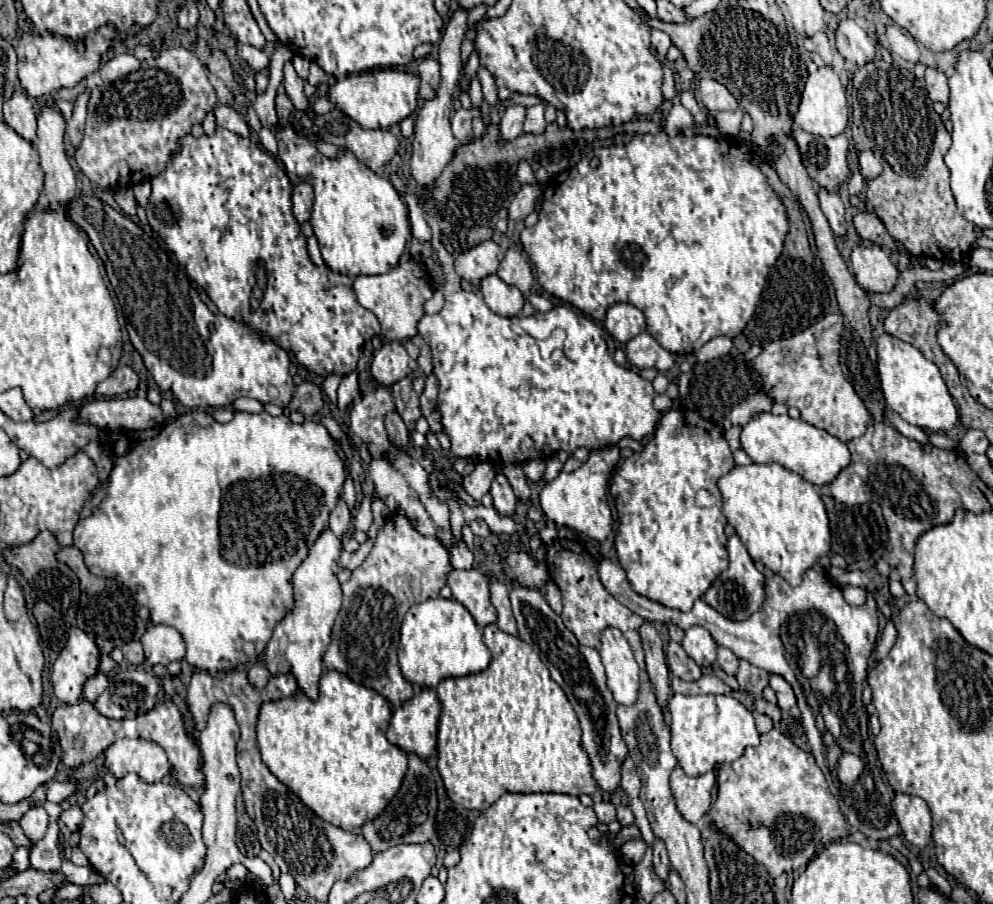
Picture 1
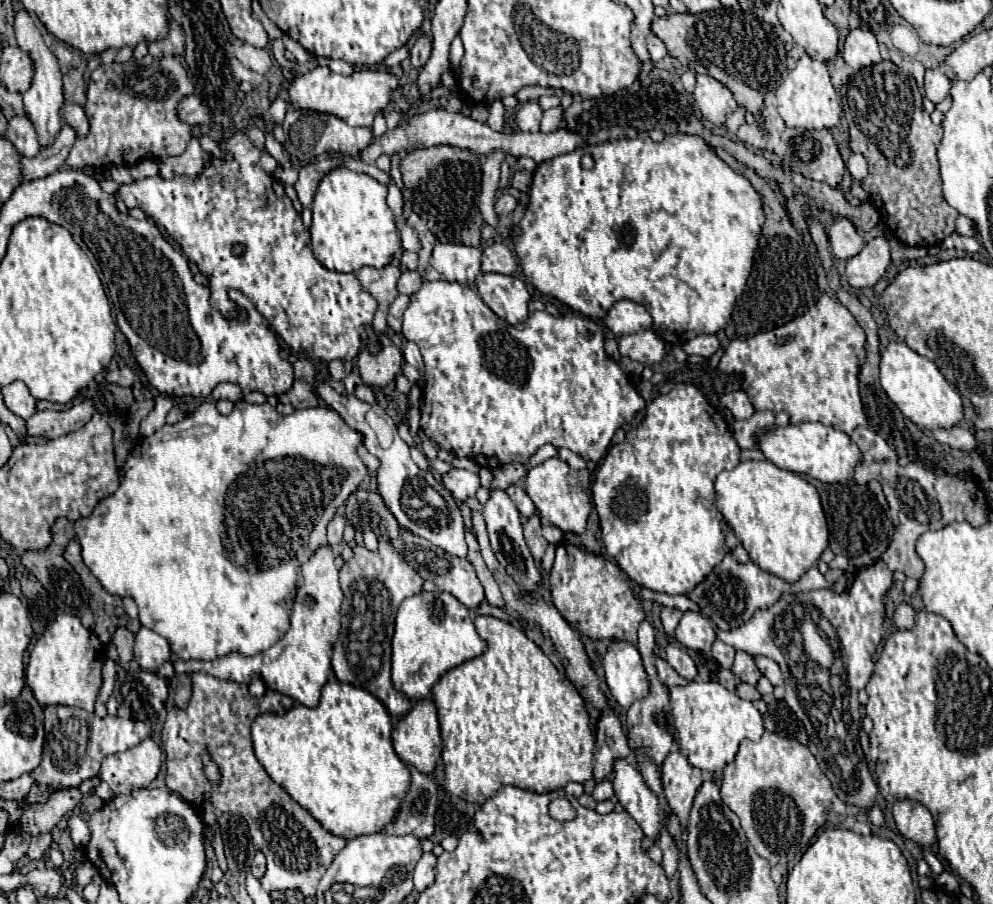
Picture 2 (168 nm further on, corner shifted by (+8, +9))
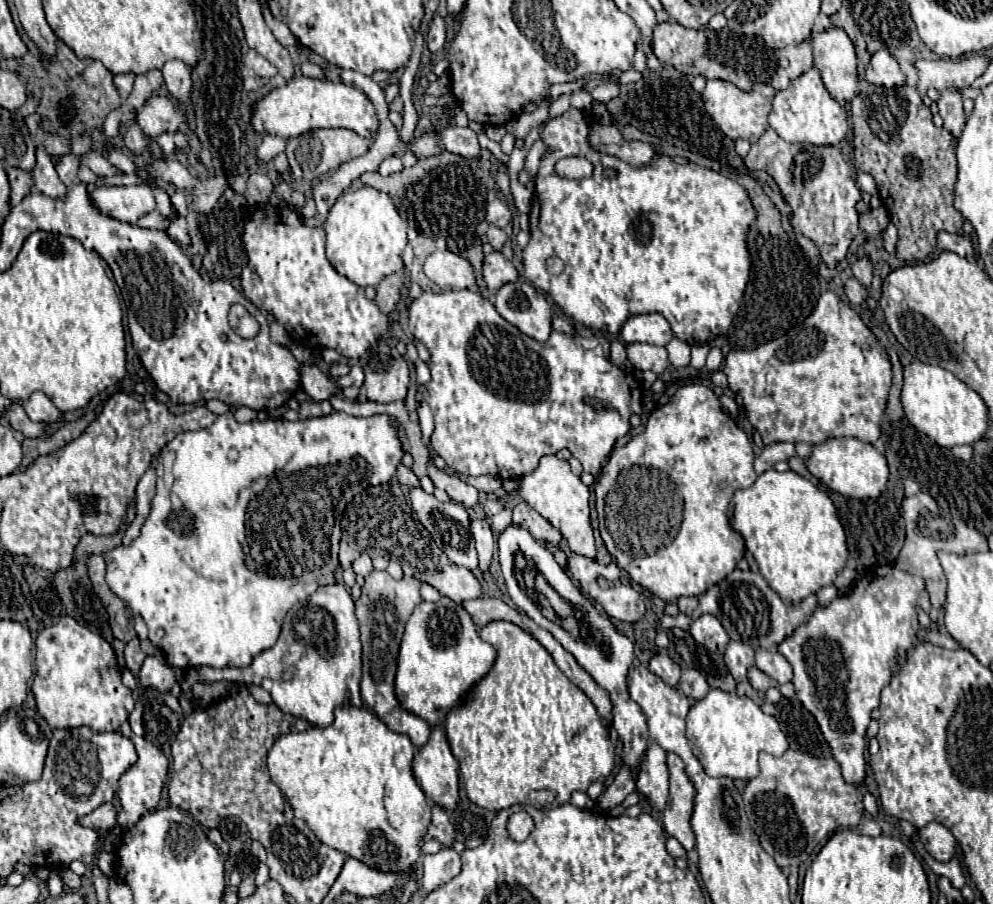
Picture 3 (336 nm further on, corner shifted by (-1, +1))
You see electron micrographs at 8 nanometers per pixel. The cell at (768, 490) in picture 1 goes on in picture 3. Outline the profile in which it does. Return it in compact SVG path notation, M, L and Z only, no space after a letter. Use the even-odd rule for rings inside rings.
M767 470L749 488L735 490L731 526L743 536L759 572L785 604L799 602L831 584L847 562L845 530L831 498L793 470Z

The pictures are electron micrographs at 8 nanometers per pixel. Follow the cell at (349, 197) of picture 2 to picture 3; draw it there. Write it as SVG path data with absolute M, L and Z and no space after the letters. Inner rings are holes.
M371 186L343 192L325 220L325 254L331 266L357 286L375 286L383 276L403 270L401 254L407 246L407 224L393 206L389 194Z

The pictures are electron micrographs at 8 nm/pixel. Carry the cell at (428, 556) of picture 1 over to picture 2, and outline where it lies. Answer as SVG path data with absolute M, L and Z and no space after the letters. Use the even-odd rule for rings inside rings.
M380 540L378 552L370 552L364 546L356 546L354 556L340 570L340 586L344 592L344 602L342 602L340 640L332 656L334 674L340 682L368 690L372 696L376 696L386 706L386 710L394 718L404 718L404 714L408 714L408 710L412 708L412 702L404 694L396 692L390 680L390 640L394 634L394 618L396 618L396 610L400 602L408 596L418 594L422 590L422 582L424 580L404 562L404 558L396 554L396 550L392 550L392 544L388 540Z

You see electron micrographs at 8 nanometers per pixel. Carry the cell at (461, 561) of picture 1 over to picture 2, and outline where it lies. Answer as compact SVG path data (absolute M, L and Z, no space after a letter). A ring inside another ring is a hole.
M322 382L314 386L314 394L318 394L320 398L324 398L324 402L334 408L356 432L360 432L364 436L364 446L380 458L382 466L378 470L378 490L384 498L384 502L388 502L388 508L392 510L392 514L396 516L396 520L412 530L414 534L426 538L428 542L432 542L434 546L442 548L444 552L458 556L458 558L466 558L466 540L464 540L464 522L462 522L462 514L460 508L456 504L456 500L452 498L452 494L448 494L448 490L444 488L442 482L438 482L434 478L434 474L430 470L420 470L414 460L410 458L410 448L408 444L398 436L398 428L396 422L388 416L388 412L378 406L378 404L366 404L354 396L346 396L346 394L338 394L330 384ZM422 484L432 486L434 490L440 492L440 496L446 502L444 510L436 510L430 508L426 504L422 504L422 500L412 500L410 496L416 496L422 490Z

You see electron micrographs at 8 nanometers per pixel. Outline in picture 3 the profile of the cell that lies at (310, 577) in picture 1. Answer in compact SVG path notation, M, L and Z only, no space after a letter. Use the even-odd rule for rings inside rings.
M341 582L323 584L311 596L309 610L325 612L301 612L301 606L293 606L285 616L285 626L277 644L261 652L251 666L245 668L189 668L181 682L183 692L189 692L195 682L237 682L245 686L263 686L271 692L273 702L287 714L305 718L315 726L329 726L333 722L333 710L337 706L363 706L359 694L361 680L361 642L359 624L355 618L355 606L349 590Z

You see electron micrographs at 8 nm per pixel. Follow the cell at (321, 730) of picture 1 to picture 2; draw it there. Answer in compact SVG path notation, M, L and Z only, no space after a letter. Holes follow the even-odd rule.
M330 678L322 690L320 704L306 708L296 704L284 716L262 714L252 724L252 742L258 762L268 776L280 784L304 810L308 810L330 834L346 840L382 832L400 812L402 798L410 788L410 770L392 750L392 718L384 704L366 690Z

